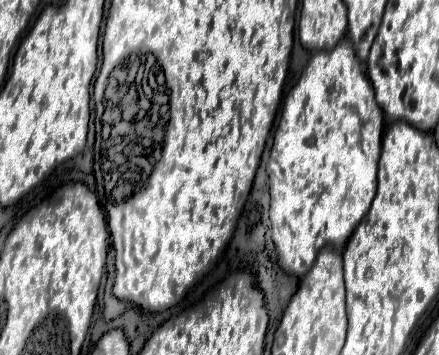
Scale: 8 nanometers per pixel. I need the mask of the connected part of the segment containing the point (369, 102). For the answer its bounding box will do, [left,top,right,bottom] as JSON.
[267,38,383,278]

